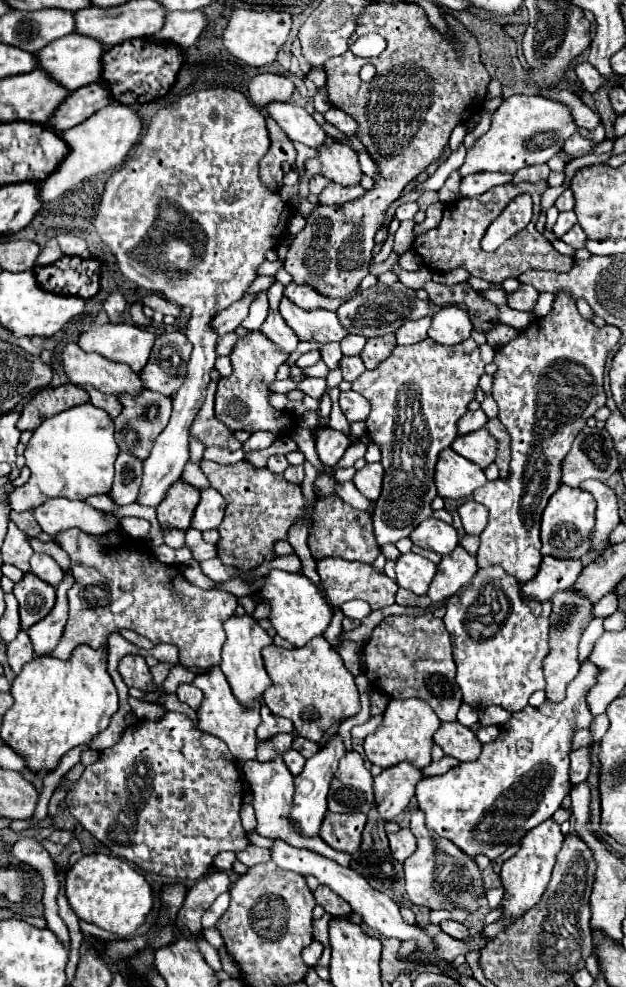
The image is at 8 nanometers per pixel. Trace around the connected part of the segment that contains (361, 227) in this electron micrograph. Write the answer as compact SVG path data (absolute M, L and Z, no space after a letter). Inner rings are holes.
M374 3L366 7L362 17L358 19L358 29L350 37L350 45L366 35L366 33L378 33L386 39L386 51L380 57L362 59L356 57L350 49L340 55L332 57L326 65L326 85L330 99L336 103L338 109L352 115L358 121L358 133L356 137L364 143L370 157L380 167L380 179L376 179L376 185L372 191L368 191L364 197L350 201L346 205L318 205L310 217L306 219L306 227L294 237L290 251L284 261L284 269L292 275L292 279L298 285L310 285L312 289L318 289L324 297L332 299L344 299L352 291L358 289L360 281L368 275L368 267L372 261L372 249L374 249L374 235L378 227L384 221L384 213L392 201L396 201L402 193L402 189L418 175L422 173L430 163L438 161L444 147L448 145L452 129L462 123L464 119L470 119L478 107L482 107L486 99L486 87L490 83L490 75L486 67L480 61L480 45L476 37L462 25L456 17L448 15L448 23L452 29L452 39L434 25L430 25L426 11L420 5L414 3ZM372 63L376 67L376 75L372 81L364 83L360 81L358 73L362 65Z

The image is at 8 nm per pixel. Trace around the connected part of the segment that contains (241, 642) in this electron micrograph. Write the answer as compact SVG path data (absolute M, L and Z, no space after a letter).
M244 613L244 615L234 615L224 623L224 631L226 631L226 643L222 647L222 663L220 669L226 675L236 699L240 699L240 703L250 705L254 699L262 697L262 693L272 685L268 673L264 671L264 663L262 663L262 649L272 645L272 637L266 633L266 629L262 629L258 625L258 621Z

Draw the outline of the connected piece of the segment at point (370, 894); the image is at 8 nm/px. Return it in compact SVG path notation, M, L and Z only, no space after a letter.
M274 839L272 847L270 847L268 851L270 851L272 861L274 861L280 869L294 871L294 873L304 875L304 877L312 875L312 877L316 877L322 885L328 885L336 895L340 895L344 901L350 903L350 907L352 907L354 913L362 915L362 921L364 921L368 927L380 931L380 933L386 935L386 937L396 937L396 939L400 939L400 941L414 941L414 943L416 943L416 949L418 949L422 955L432 955L432 953L436 951L434 937L430 937L422 927L406 923L406 921L402 919L402 915L400 915L398 903L392 901L388 895L384 895L384 893L372 889L372 887L368 885L368 881L362 879L354 869L342 867L342 865L330 861L328 857L322 857L322 855L310 851L310 849L292 847L292 845L288 845L286 841L282 841L282 839Z

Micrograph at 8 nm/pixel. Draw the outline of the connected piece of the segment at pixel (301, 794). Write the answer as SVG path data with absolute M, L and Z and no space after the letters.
M334 735L326 747L322 747L316 755L306 759L306 765L298 777L294 777L294 799L292 799L292 809L290 809L290 821L300 829L304 837L316 837L320 835L318 829L324 821L324 815L328 811L326 807L326 795L330 789L330 781L338 769L338 759L346 753L340 735Z

